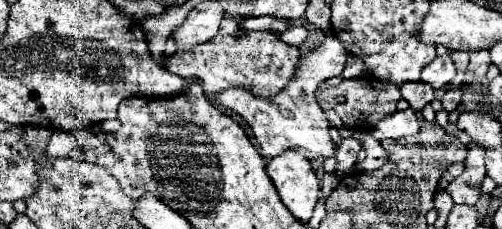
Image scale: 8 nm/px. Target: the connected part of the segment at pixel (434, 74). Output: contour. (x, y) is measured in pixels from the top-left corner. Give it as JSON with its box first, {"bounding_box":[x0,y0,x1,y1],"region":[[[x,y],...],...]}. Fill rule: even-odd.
{"bounding_box":[420,53,456,89],"region":[[[446,53],[446,55],[436,57],[430,65],[426,65],[426,67],[422,69],[420,81],[430,83],[434,89],[440,89],[440,87],[452,83],[454,77],[456,77],[456,67],[454,67],[454,63],[452,63],[452,57]]]}

